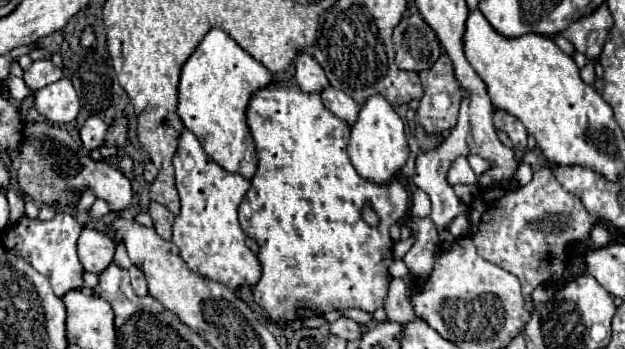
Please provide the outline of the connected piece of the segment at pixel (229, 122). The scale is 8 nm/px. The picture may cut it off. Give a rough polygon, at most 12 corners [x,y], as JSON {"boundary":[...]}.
{"boundary":[[212,28],[186,60],[178,116],[224,170],[252,180],[246,122],[274,74]]}

